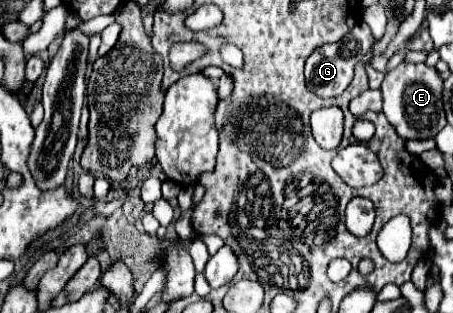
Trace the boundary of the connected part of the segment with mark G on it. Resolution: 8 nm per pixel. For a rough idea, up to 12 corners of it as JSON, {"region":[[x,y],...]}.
{"region":[[366,23],[306,61],[306,87],[322,99],[350,85],[372,47]]}

